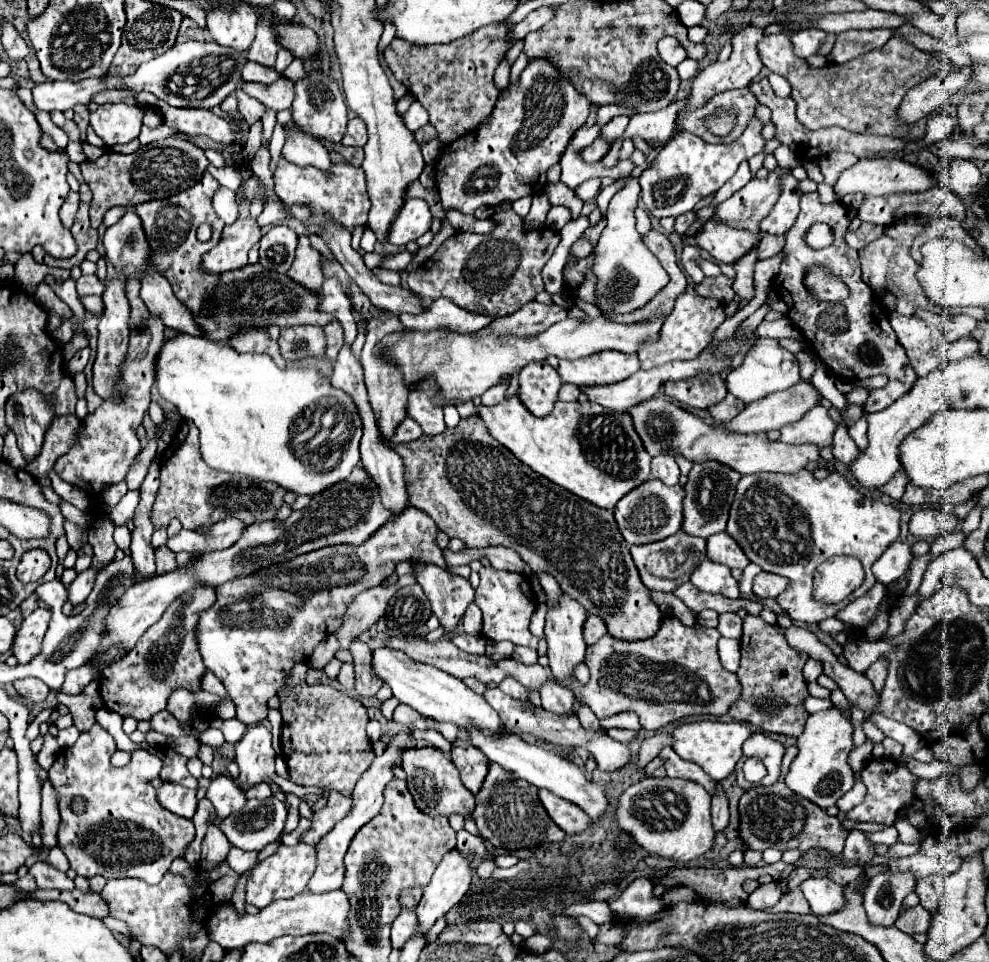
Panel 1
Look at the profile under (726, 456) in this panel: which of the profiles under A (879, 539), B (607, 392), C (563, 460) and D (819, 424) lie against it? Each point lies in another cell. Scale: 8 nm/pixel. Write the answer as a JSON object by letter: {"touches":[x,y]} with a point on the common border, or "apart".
{"A":{"touches":[774,471]},"B":{"touches":[640,403]},"C":{"touches":[638,434]},"D":{"touches":[801,443]}}

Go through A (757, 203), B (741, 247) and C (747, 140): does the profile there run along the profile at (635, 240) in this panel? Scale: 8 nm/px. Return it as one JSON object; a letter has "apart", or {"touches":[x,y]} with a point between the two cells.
{"A":"apart","B":"apart","C":{"touches":[640,189]}}

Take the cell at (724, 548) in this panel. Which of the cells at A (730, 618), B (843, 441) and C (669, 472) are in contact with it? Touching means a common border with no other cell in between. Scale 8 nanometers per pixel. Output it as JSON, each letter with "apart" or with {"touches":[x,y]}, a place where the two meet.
{"A":"apart","B":"apart","C":"apart"}

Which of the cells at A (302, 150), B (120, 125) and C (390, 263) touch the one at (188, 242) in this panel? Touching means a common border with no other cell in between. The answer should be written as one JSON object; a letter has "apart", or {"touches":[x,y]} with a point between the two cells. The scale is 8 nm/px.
{"A":"apart","B":"apart","C":"apart"}

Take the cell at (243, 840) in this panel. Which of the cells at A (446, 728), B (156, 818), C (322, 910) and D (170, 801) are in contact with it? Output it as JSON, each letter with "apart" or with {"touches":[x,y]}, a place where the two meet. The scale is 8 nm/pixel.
{"A":"apart","B":"apart","C":"apart","D":"apart"}

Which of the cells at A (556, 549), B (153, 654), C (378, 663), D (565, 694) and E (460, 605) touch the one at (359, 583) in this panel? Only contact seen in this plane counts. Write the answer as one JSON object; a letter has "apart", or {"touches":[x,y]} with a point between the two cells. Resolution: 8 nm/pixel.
{"A":{"touches":[428,515]},"B":{"touches":[195,627]},"C":"apart","D":"apart","E":{"touches":[430,562]}}

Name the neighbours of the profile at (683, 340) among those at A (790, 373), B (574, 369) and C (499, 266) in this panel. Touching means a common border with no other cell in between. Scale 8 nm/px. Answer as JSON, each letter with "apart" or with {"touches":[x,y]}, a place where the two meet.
{"A":"apart","B":{"touches":[639,361]},"C":"apart"}

